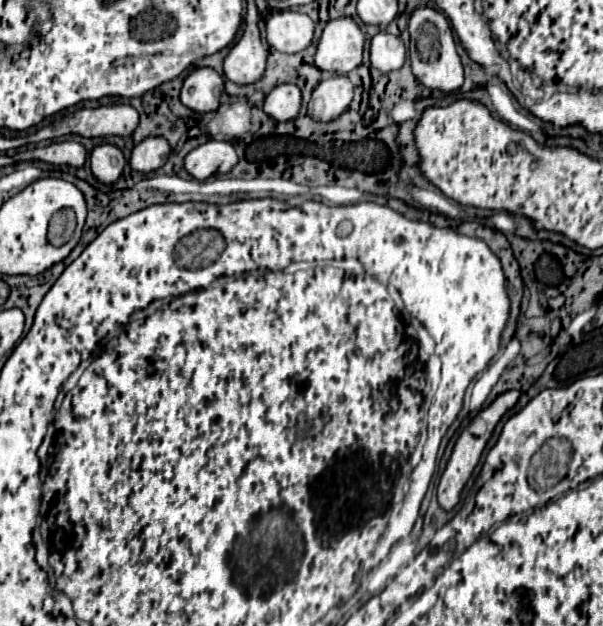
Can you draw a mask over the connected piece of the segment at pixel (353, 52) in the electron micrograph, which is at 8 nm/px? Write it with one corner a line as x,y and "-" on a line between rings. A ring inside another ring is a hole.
336,17
324,25
314,65
330,73
348,73
362,63
364,33
354,17

